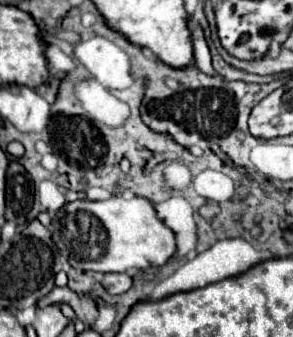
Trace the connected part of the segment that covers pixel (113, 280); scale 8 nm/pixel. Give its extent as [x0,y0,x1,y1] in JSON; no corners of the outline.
[101,273,133,295]

